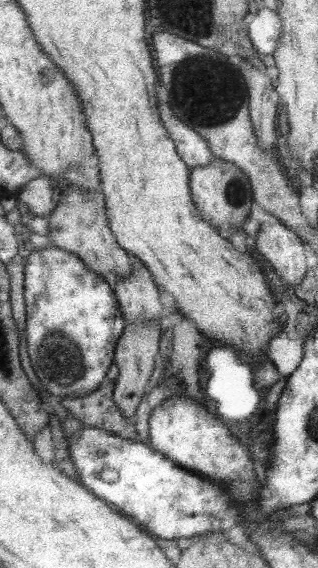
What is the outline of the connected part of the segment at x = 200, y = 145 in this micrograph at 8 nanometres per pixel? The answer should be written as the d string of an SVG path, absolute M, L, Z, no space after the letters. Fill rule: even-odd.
M164 93L160 109L164 125L171 132L171 138L175 140L176 147L183 160L191 168L210 165L216 157L211 150L208 140L204 139L199 134L199 131L191 128L175 114Z

